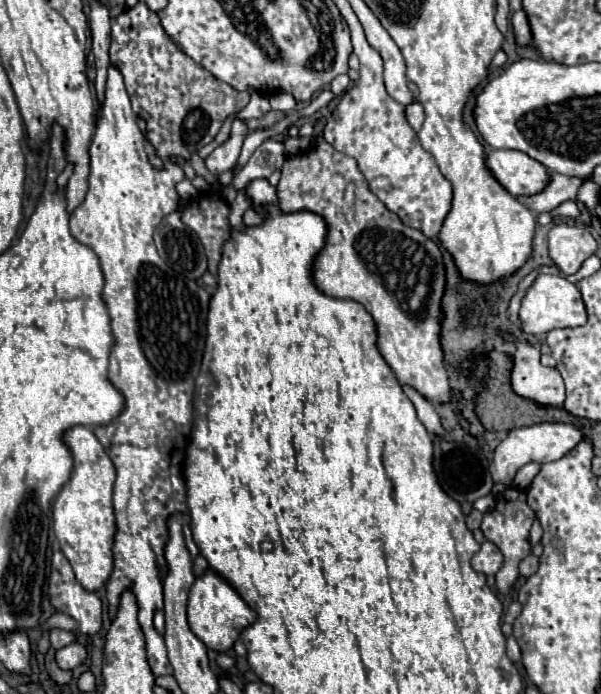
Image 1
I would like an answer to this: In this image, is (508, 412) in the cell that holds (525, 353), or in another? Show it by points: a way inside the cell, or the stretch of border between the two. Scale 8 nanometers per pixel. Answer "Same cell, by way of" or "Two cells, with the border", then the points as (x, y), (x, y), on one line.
Two cells, with the border (513, 356), (514, 367), (511, 371), (512, 388), (520, 396), (535, 400), (535, 403), (540, 403), (544, 406), (563, 407)

